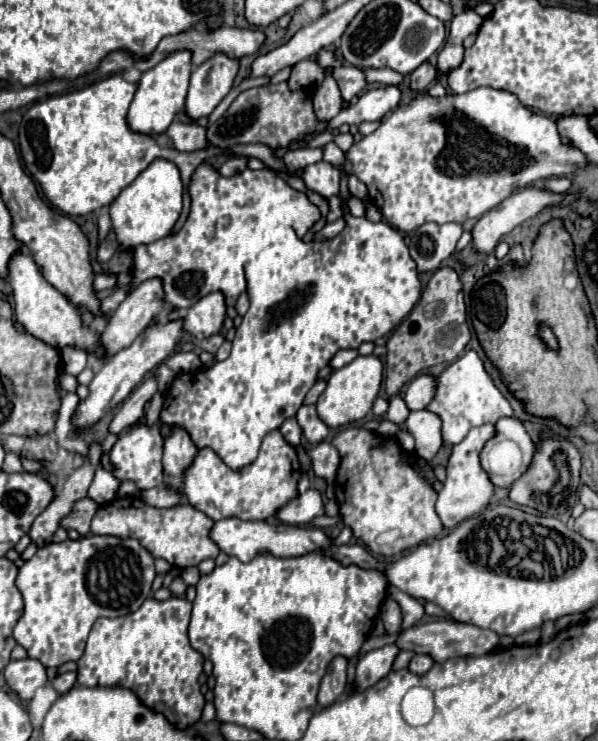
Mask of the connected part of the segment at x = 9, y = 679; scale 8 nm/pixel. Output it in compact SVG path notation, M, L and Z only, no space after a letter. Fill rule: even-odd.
M25 658L25 660L11 660L3 672L7 686L19 700L31 700L35 690L47 684L45 666L39 660Z

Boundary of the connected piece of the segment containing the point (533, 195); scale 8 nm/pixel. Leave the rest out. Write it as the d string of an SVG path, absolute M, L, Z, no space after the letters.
M529 186L529 188L521 188L517 192L513 192L513 196L509 196L509 200L503 200L497 208L491 208L485 216L481 216L475 226L471 228L471 236L473 236L473 248L481 254L491 254L499 242L501 236L509 234L515 226L519 226L521 222L533 218L539 210L543 210L545 206L549 204L569 204L577 198L577 194L569 194L569 196L563 196L563 194L551 194L539 186Z

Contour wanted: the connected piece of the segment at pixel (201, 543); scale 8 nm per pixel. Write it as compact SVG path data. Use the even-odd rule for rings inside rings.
M119 498L115 502L99 506L91 522L91 534L135 538L155 558L165 558L171 566L183 570L189 566L197 566L207 558L217 558L217 554L221 552L209 536L211 526L213 520L203 512L199 512L197 508L193 508L191 504L181 504L175 508L153 508L147 506L141 498L137 500Z

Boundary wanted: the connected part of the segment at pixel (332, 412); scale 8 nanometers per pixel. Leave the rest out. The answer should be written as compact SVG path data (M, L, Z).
M357 356L347 366L337 368L329 376L327 386L315 404L319 418L329 428L339 428L339 426L345 426L345 424L365 418L373 406L373 400L377 398L379 388L381 388L381 376L383 376L383 364L377 356Z

